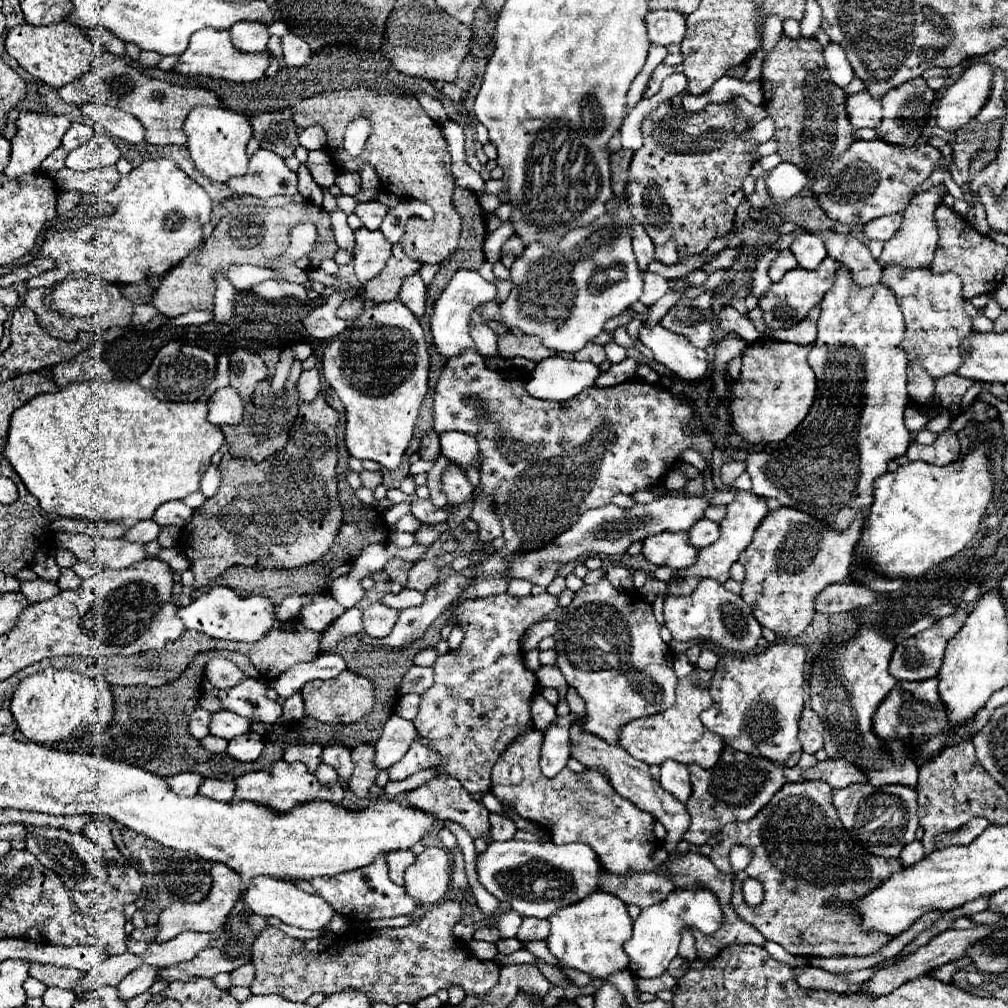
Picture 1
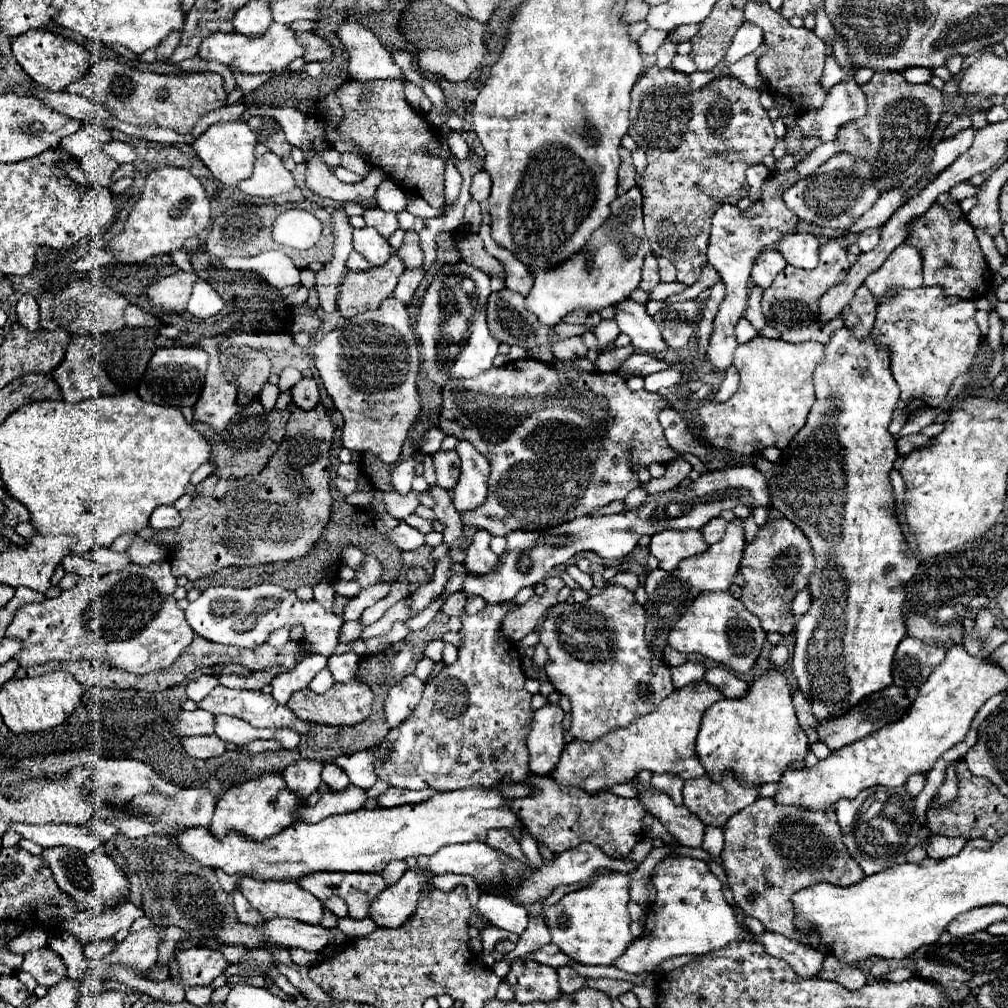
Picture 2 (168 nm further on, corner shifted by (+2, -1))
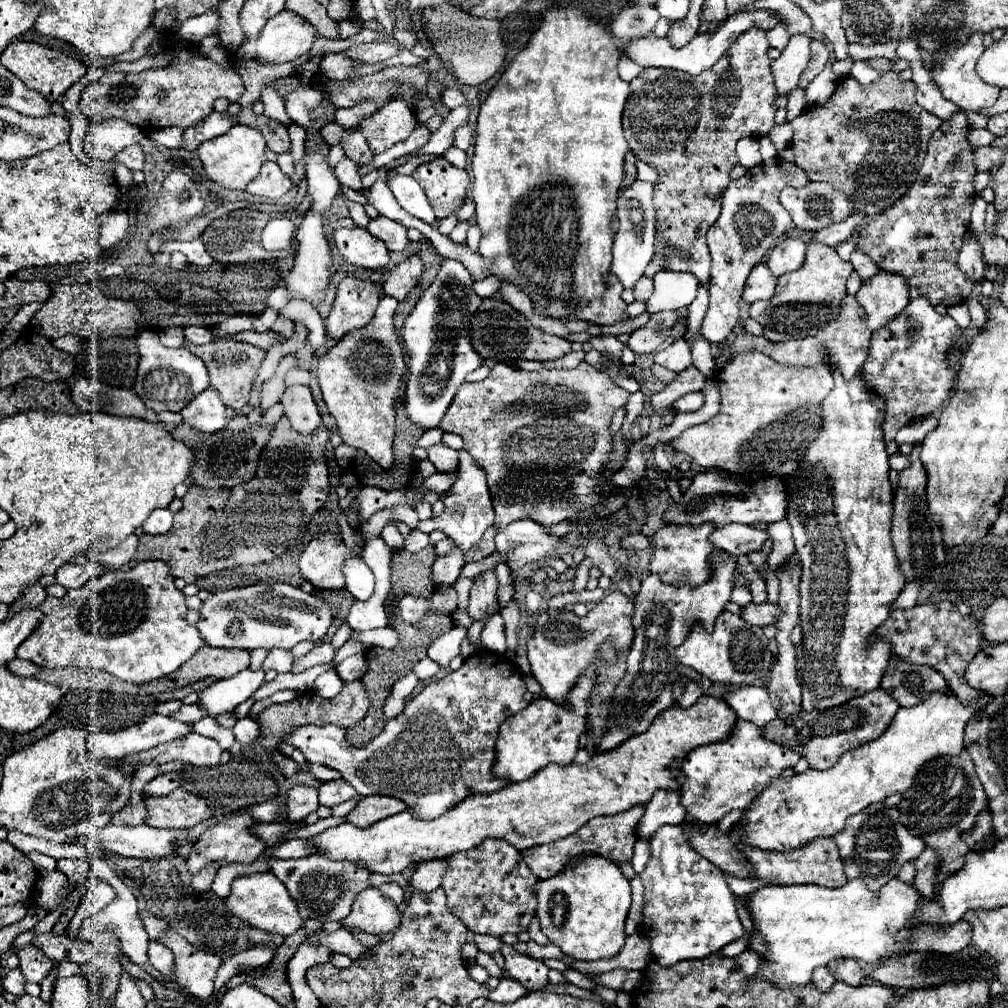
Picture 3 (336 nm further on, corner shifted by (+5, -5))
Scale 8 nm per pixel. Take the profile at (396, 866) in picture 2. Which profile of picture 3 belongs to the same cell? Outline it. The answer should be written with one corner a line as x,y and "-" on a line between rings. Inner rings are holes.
383,883
383,885
379,887
379,891
381,891
385,897
393,899
395,903
401,903
401,901
403,901
403,897
405,897
403,889
401,889
397,883

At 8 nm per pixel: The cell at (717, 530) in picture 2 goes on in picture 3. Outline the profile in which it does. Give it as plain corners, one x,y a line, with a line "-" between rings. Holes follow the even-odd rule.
729,523
721,529
715,529
709,537
715,547
739,555
739,553
749,553
749,551
761,551
763,541
769,535
761,529
751,529
749,525
739,525
739,523

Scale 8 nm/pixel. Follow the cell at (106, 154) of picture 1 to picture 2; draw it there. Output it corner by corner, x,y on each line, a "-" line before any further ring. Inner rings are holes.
110,141
108,145
102,147
112,159
116,159
118,163
134,163
136,161
136,149
130,143
122,143
122,141

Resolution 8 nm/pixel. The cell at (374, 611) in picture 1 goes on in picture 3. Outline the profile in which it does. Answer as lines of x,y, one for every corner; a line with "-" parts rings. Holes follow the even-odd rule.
323,643
323,645
319,645
319,647
315,647
313,651
309,651
305,657
301,657
301,661
295,661
291,671
293,671
293,673
299,673
299,671
305,671
305,669
309,669
309,667
313,667
313,665
329,663
329,661
333,661
335,653
337,653
337,649
335,649
331,643

